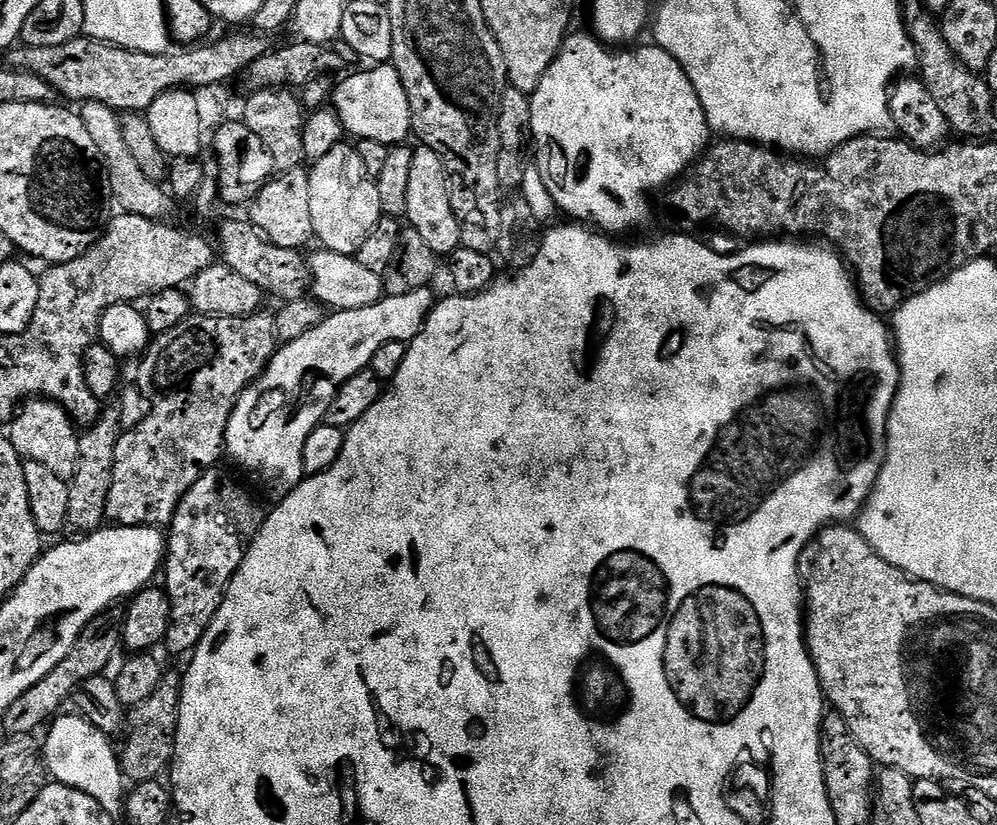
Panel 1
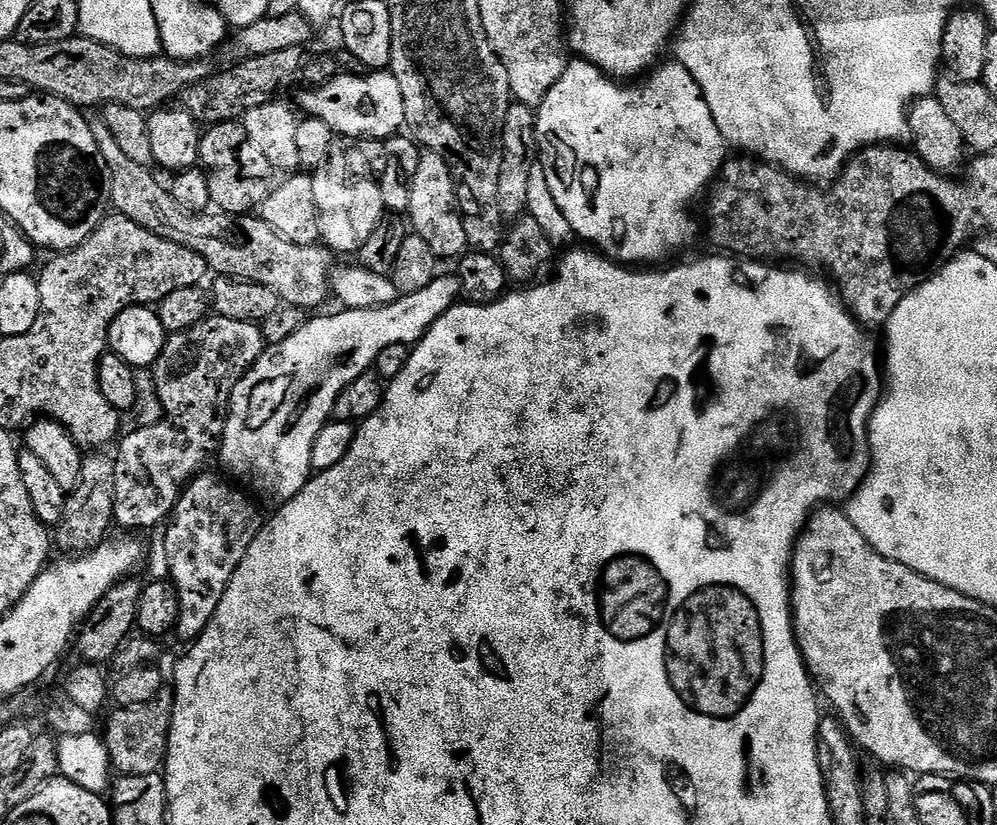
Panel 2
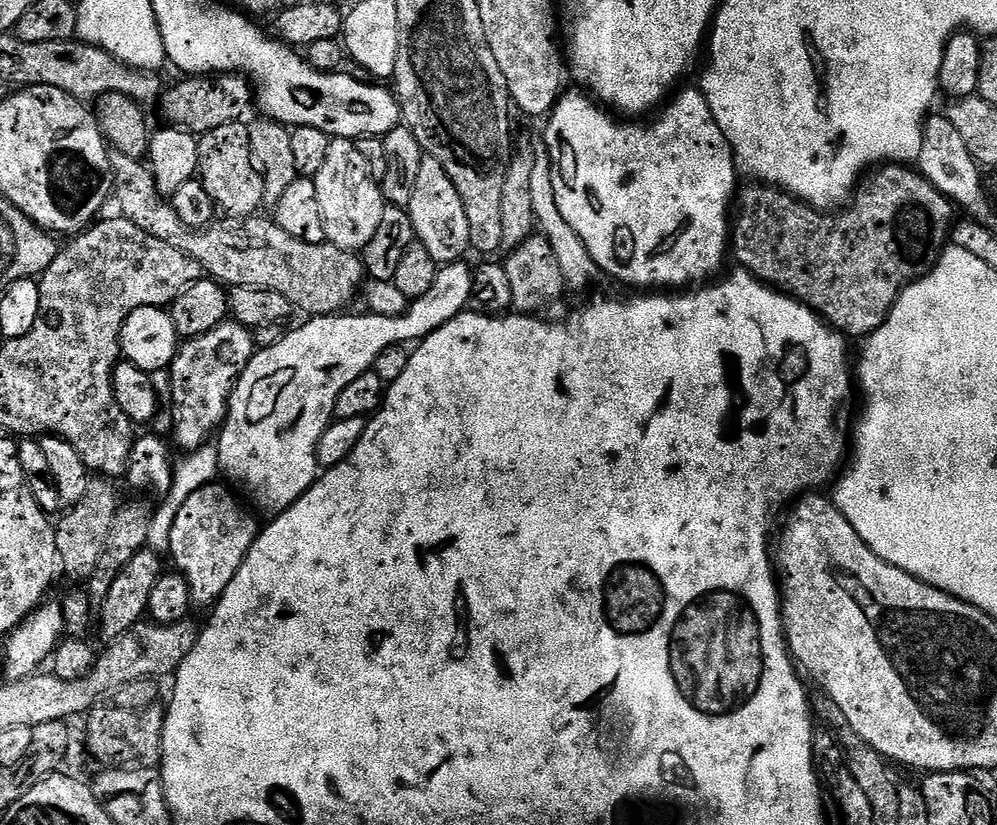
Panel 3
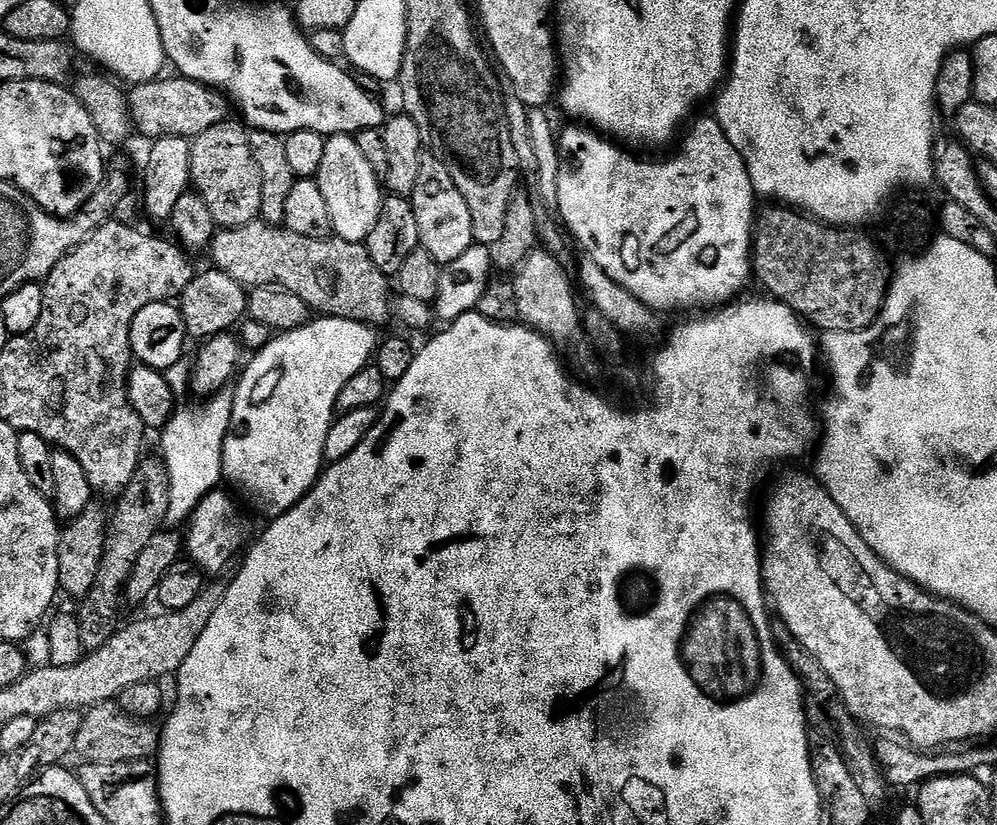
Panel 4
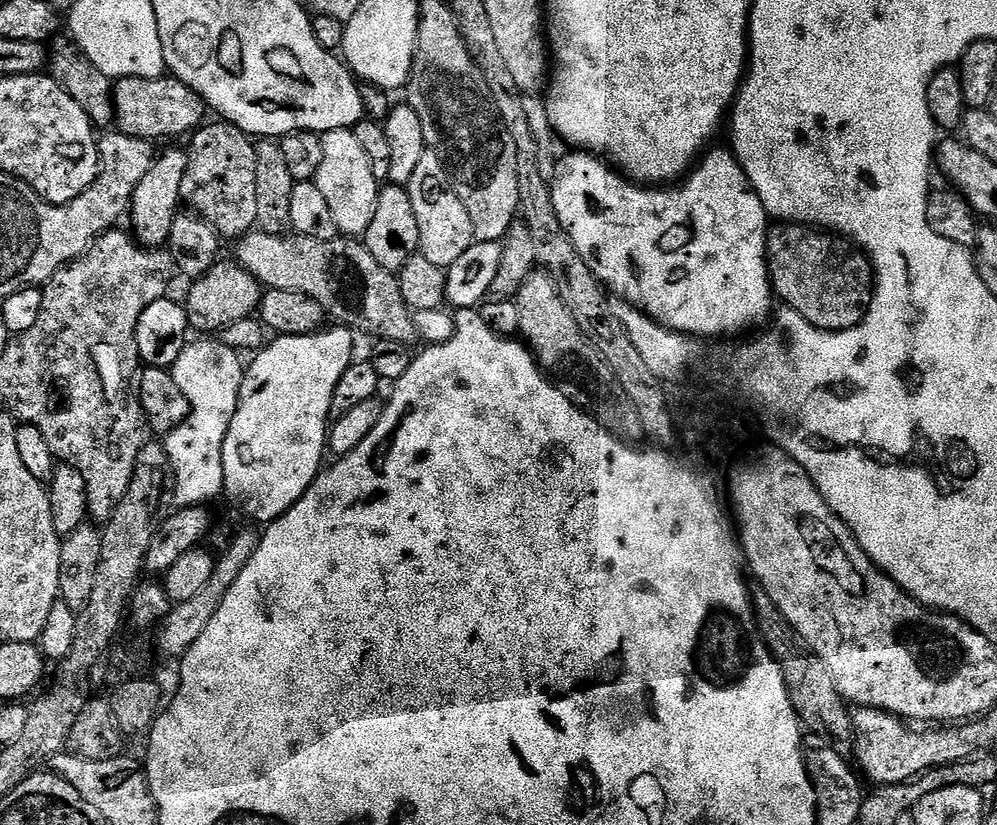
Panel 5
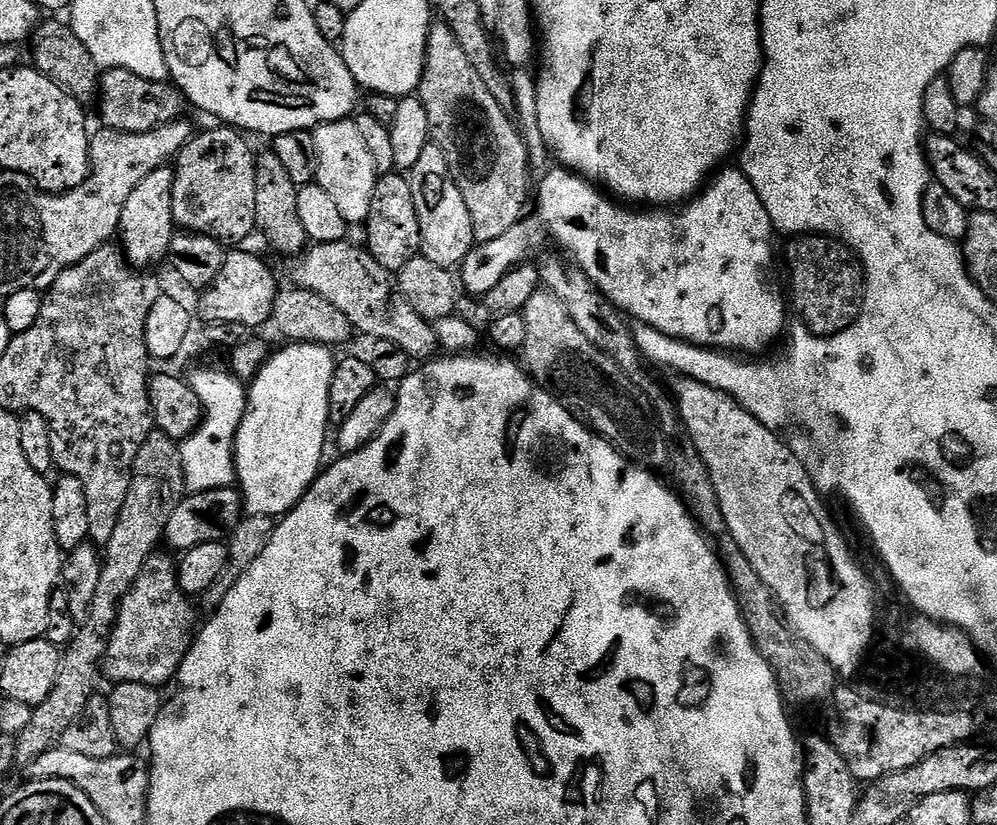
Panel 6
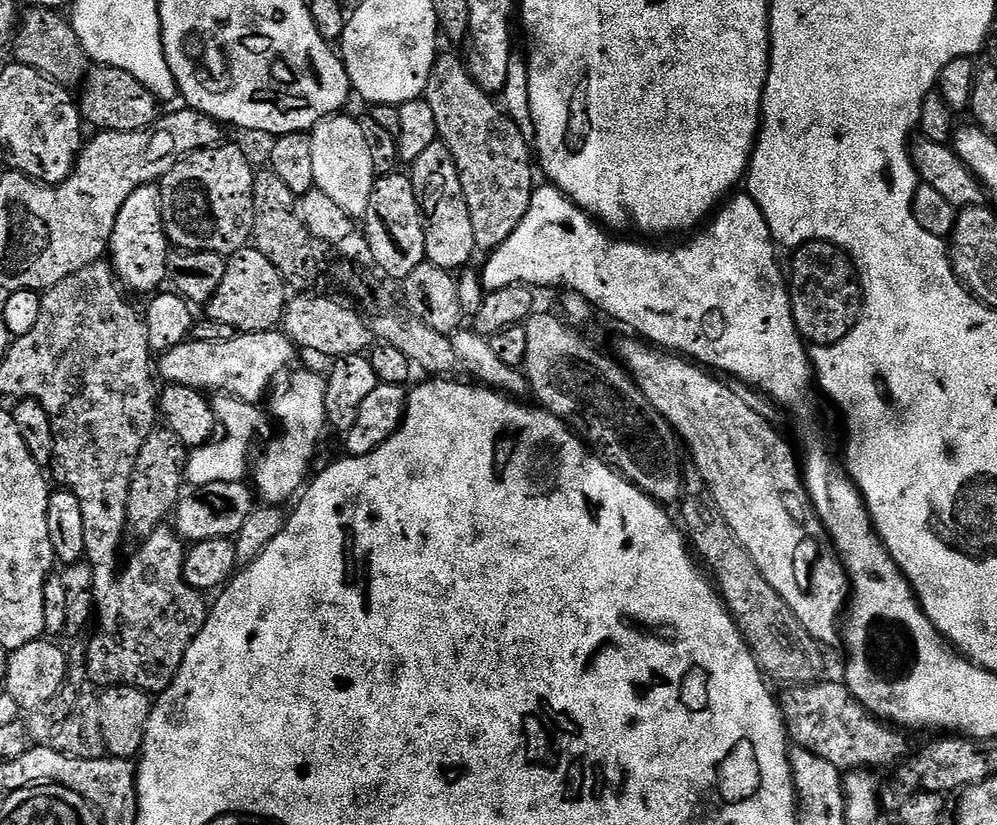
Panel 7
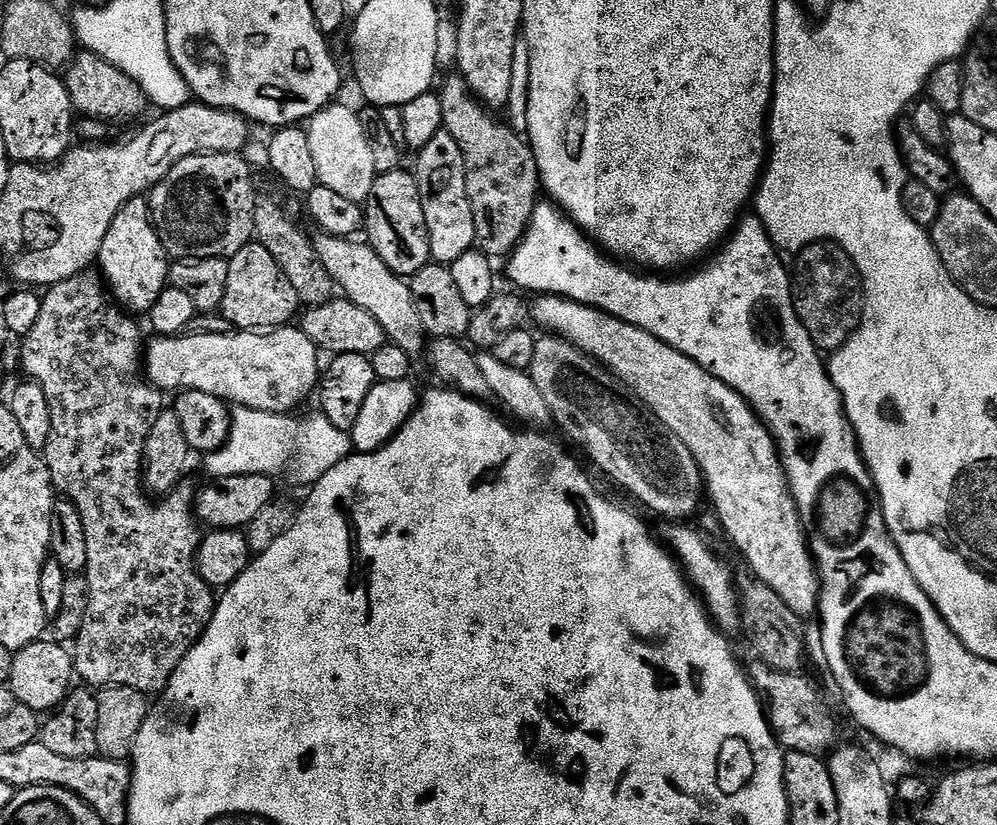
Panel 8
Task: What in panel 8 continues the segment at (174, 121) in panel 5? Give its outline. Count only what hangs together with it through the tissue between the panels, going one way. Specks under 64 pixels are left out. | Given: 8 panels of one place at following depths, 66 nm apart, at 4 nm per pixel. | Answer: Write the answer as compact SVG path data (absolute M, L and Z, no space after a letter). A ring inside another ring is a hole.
M87 50L77 51L73 61L68 65L62 76L65 86L68 87L70 102L73 109L81 117L90 120L136 120L147 108L150 108L148 95L118 66L110 66L98 54Z

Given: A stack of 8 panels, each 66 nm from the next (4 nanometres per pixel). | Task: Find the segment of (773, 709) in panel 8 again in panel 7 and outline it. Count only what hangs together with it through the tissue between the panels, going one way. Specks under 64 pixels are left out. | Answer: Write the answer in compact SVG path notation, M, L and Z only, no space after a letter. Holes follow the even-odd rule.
M837 682L837 684L802 684L792 686L783 697L779 697L780 713L784 716L784 727L787 728L791 743L798 748L805 748L820 758L826 758L835 768L841 770L851 770L854 768L870 768L880 770L883 764L895 765L909 755L908 740L901 729L878 719L871 712L866 711L862 702L854 698L854 694L848 689L847 684Z

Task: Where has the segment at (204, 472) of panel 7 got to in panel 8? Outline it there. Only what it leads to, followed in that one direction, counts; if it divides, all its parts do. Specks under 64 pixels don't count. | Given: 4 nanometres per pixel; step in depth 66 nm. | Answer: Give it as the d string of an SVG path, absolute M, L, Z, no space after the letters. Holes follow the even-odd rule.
M239 406L233 407L231 414L230 438L216 452L207 453L202 460L203 471L208 471L212 475L209 477L216 480L254 474L276 478L279 472L285 472L294 483L311 486L320 481L322 474L334 470L338 462L354 452L351 435L338 430L338 426L334 426L334 422L323 414L315 414L305 424L299 424L292 414Z

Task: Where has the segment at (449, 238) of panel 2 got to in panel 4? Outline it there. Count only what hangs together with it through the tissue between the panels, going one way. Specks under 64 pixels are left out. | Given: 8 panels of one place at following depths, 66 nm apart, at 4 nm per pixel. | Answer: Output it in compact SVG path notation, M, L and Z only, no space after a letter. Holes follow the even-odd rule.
M421 155L418 178L414 182L410 199L414 218L418 218L420 247L426 249L436 259L437 264L443 266L454 262L454 258L462 258L466 250L474 247L470 210L466 206L466 198L462 198L458 186L454 186L454 178L450 178L439 156Z

